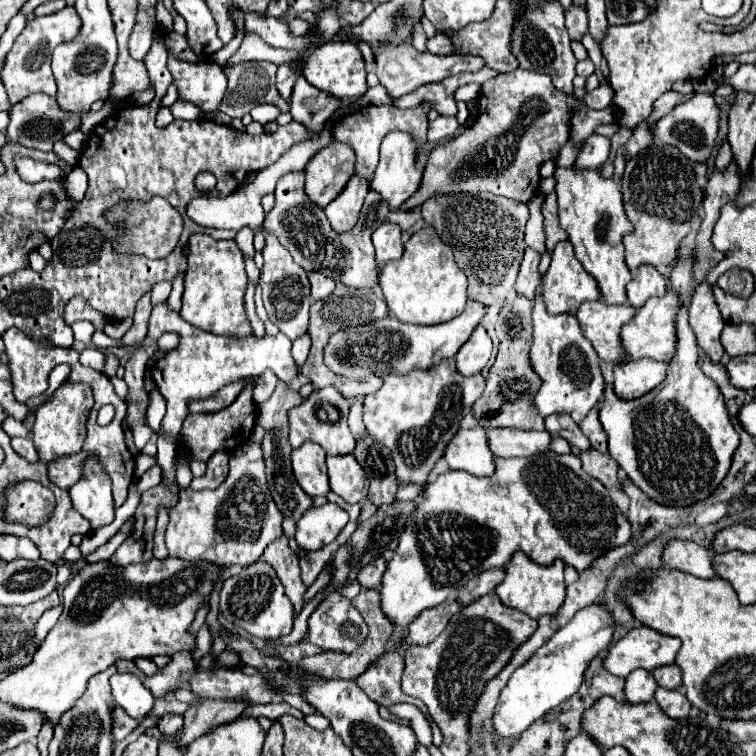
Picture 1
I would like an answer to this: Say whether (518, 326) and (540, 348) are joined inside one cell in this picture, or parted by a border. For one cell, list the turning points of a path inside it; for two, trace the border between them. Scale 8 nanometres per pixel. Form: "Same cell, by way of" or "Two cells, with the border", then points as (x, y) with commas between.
Two cells, with the border (534, 301), (531, 314), (532, 342), (528, 349), (528, 363), (531, 365), (532, 371), (540, 378), (540, 388), (535, 396), (535, 403)

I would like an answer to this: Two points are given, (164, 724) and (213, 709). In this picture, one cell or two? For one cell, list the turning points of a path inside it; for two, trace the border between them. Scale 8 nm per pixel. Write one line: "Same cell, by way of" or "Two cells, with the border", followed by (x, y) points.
Two cells, with the border (174, 737), (174, 735), (178, 733), (178, 731), (182, 728), (182, 725), (184, 724), (184, 716)

